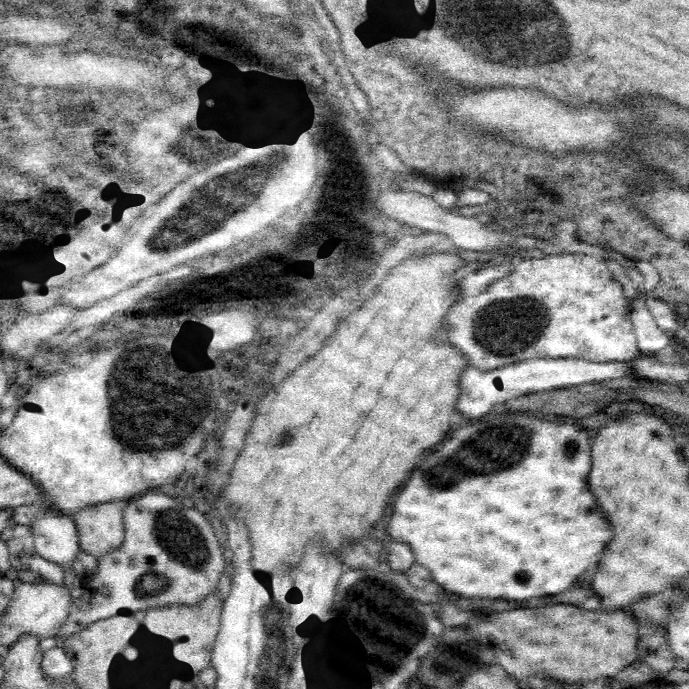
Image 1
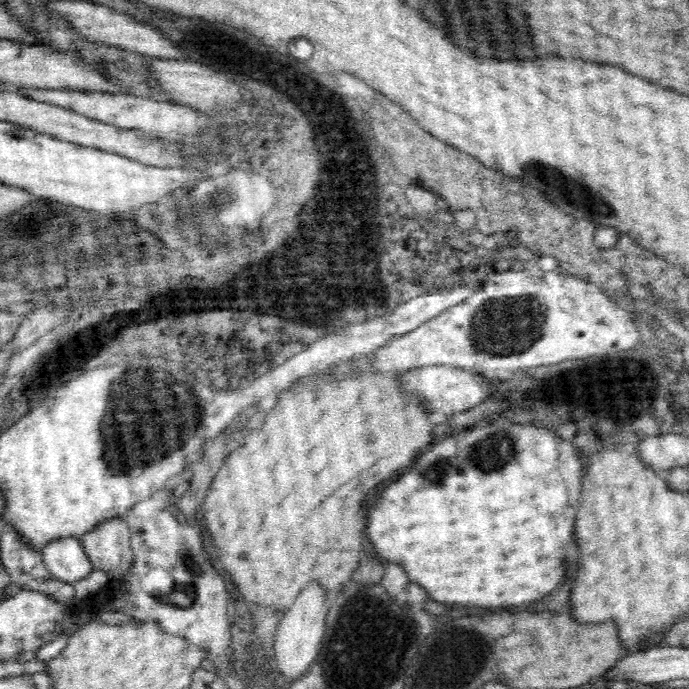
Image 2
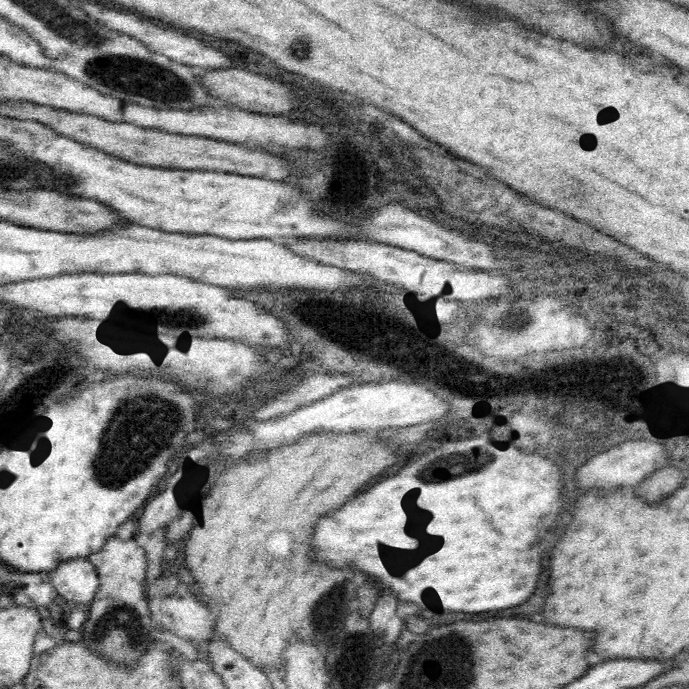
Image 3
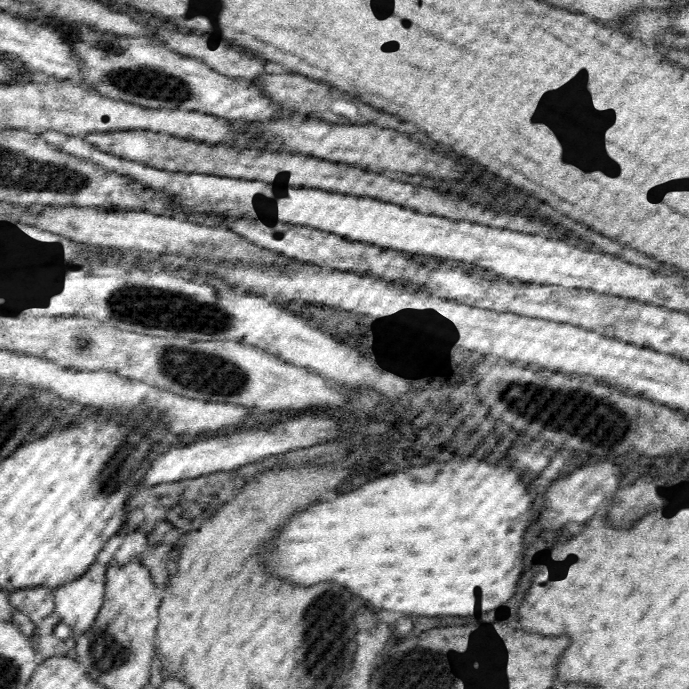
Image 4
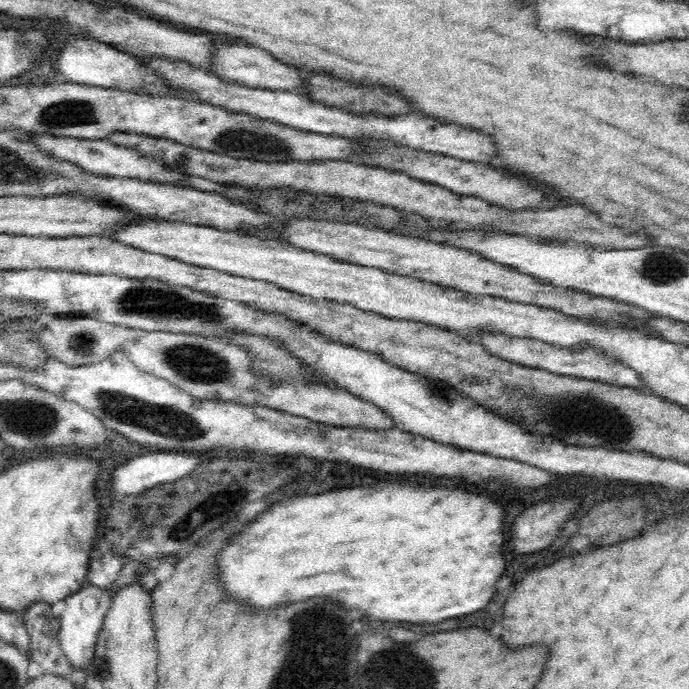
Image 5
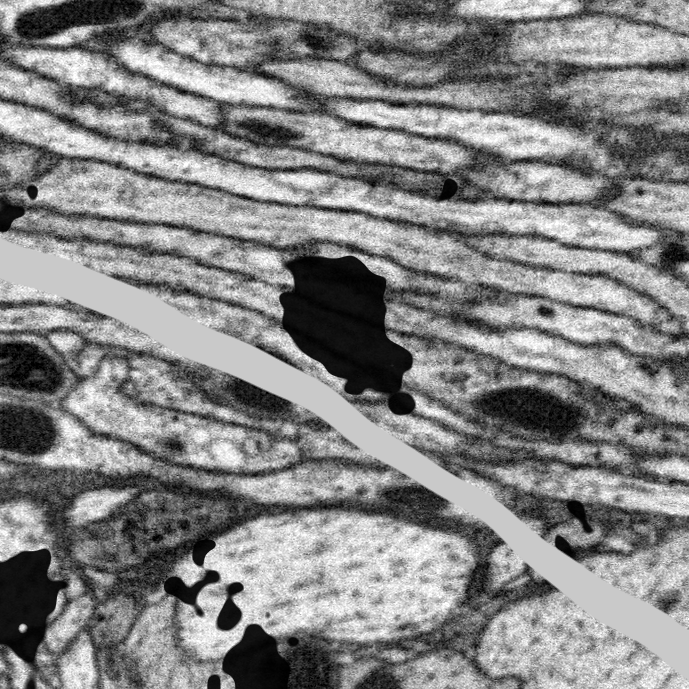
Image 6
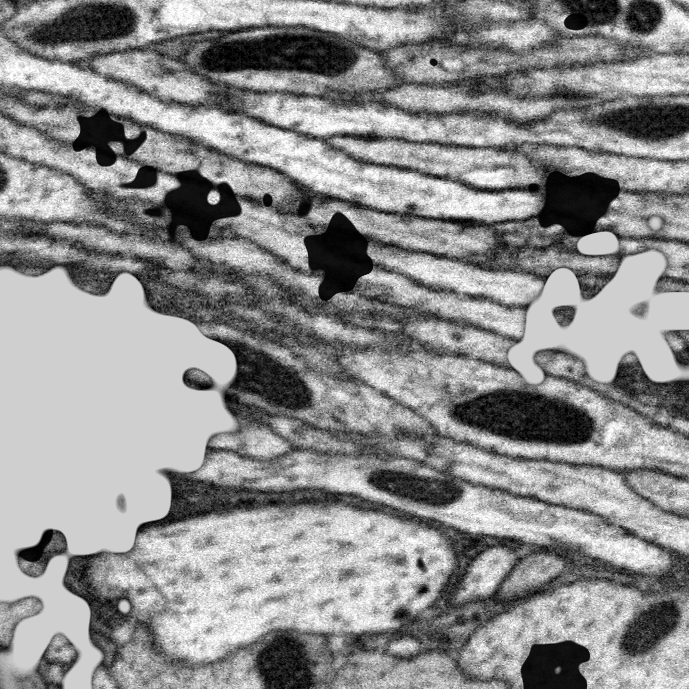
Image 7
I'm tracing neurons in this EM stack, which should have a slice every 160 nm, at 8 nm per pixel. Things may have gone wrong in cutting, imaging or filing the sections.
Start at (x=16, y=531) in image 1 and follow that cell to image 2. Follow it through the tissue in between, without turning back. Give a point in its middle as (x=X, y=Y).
(x=26, y=569)

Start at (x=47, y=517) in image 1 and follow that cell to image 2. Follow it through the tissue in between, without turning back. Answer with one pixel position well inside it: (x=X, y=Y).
(x=65, y=559)

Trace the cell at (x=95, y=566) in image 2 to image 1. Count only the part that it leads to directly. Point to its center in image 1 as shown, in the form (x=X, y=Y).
(x=100, y=530)

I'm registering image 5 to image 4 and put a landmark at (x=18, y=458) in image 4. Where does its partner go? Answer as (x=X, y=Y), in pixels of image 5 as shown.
(x=18, y=458)

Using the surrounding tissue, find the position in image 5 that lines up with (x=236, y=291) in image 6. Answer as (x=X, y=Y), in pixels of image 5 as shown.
(x=227, y=306)

